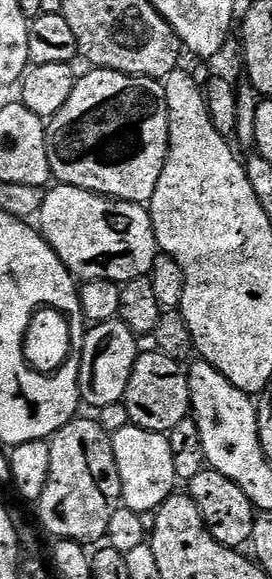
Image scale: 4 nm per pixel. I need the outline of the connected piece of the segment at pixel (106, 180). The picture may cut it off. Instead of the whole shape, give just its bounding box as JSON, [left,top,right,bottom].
[46,68,170,204]

